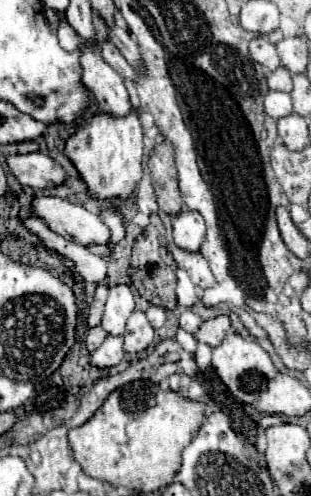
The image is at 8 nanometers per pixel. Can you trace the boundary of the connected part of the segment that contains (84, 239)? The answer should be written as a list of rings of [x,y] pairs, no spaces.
[[[33,196],[31,212],[53,232],[81,246],[105,244],[111,236],[107,224],[99,216],[59,196]]]

